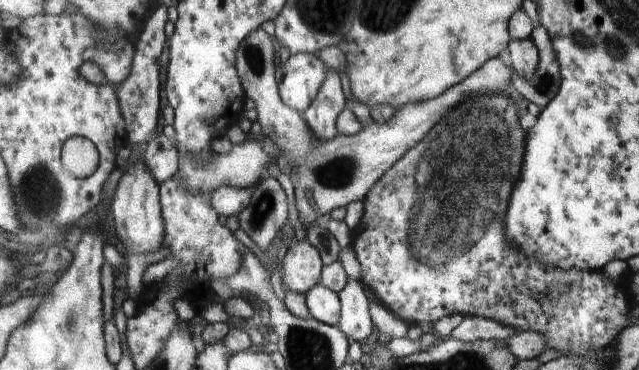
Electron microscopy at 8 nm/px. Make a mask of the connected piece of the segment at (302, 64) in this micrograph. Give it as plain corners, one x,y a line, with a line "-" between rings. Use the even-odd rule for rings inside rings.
318,54
290,55
282,67
281,99
295,111
303,113
315,101
327,77
327,65

